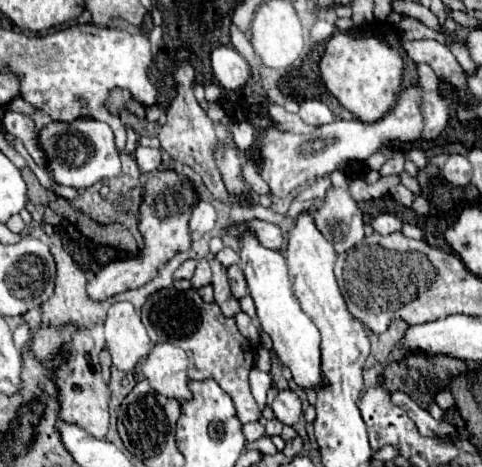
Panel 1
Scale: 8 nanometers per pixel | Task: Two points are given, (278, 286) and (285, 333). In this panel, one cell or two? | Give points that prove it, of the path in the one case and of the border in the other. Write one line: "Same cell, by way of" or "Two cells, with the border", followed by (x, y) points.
Same cell, by way of (276, 310)

